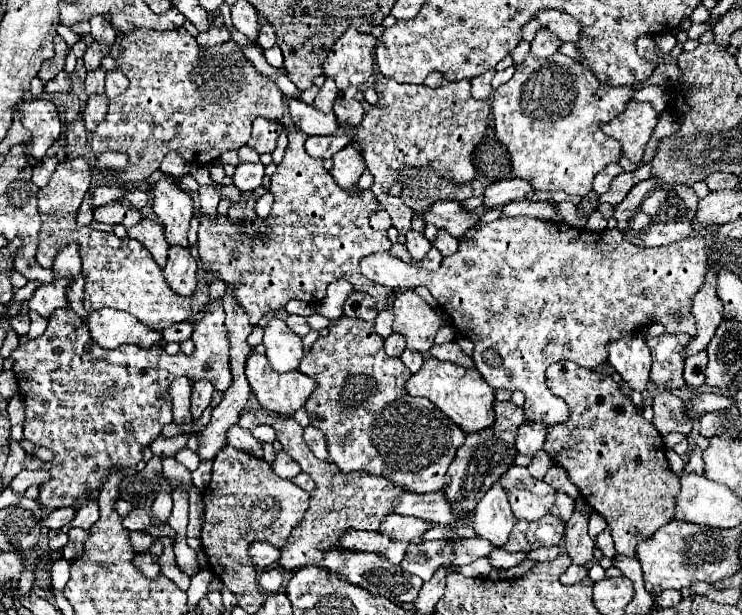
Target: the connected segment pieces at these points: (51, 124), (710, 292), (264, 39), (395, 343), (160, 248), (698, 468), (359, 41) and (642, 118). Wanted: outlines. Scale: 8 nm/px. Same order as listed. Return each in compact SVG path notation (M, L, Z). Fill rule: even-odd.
M35 99L21 103L23 125L31 131L35 159L45 157L45 151L59 139L61 135L61 119L57 107L47 99Z
M715 261L711 265L703 289L693 299L693 315L695 315L695 321L697 321L697 335L687 345L687 357L703 351L707 347L707 343L711 341L711 337L715 335L715 329L723 321L723 315L721 315L723 305L719 303L719 297L715 295L715 275L723 267L725 265L719 263L719 261Z
M265 23L265 25L259 29L257 45L259 45L261 49L271 49L271 47L275 45L275 29L273 29L273 25Z
M391 335L385 339L385 351L391 355L391 357L399 357L405 349L405 339L401 335Z
M141 219L133 229L127 231L129 237L137 239L143 247L149 249L149 253L153 255L153 259L157 261L157 265L163 269L165 267L165 261L167 261L167 249L169 249L169 243L163 235L163 227L153 221L153 219Z
M693 447L689 459L685 461L685 467L683 467L683 473L681 475L689 475L689 473L697 473L697 475L703 475L703 459L701 459L701 449L699 447Z
M349 29L331 47L329 57L323 65L325 75L335 79L339 91L345 91L349 85L363 85L373 75L375 47L377 39L373 35Z
M629 101L627 109L613 121L603 123L601 129L605 135L621 143L623 155L629 161L639 163L645 153L645 143L649 141L657 121L659 121L659 113L653 109L651 103Z

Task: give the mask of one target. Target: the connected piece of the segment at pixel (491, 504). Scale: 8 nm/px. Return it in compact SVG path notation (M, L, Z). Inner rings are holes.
M495 483L477 503L471 525L481 539L487 539L493 547L503 547L515 523L517 519L507 503L505 491Z

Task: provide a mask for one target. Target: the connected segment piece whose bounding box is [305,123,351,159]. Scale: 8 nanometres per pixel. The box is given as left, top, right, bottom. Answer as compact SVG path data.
M339 123L337 133L333 135L325 135L325 137L309 137L305 143L305 151L311 157L319 157L319 159L327 159L333 157L337 151L341 151L345 145L349 145L351 137L345 131L345 125Z

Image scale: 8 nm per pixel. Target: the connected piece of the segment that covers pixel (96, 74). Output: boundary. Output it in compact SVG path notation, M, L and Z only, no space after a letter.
M99 67L95 71L87 71L87 77L85 77L85 91L87 95L93 95L93 93L103 93L105 91L105 69Z

